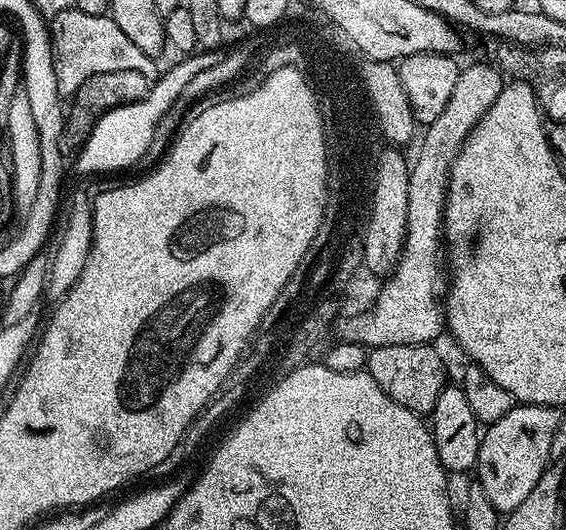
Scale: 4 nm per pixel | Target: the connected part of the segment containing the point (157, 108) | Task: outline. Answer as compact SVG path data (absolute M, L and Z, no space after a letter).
M199 50L179 58L168 72L164 71L159 76L147 97L135 104L122 104L120 108L107 112L97 121L81 154L73 162L73 168L79 172L87 172L83 174L106 174L117 166L138 165L153 142L155 127L162 116L177 102L181 90L185 90L185 85L197 74L209 70L209 66L217 66L217 62L221 62L223 57L224 53L219 50Z

